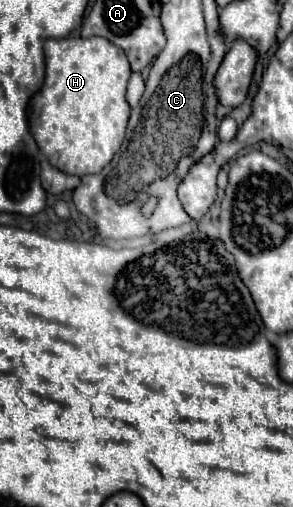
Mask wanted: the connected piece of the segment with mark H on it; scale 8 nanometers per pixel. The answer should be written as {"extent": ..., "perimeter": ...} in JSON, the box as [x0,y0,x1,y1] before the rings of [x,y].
{"extent":[30,36,132,174],"perimeter":[[[72,36],[48,38],[44,42],[44,60],[44,84],[30,102],[38,148],[52,166],[66,174],[98,174],[118,152],[130,118],[126,86],[132,70],[126,54],[102,36]]]}

